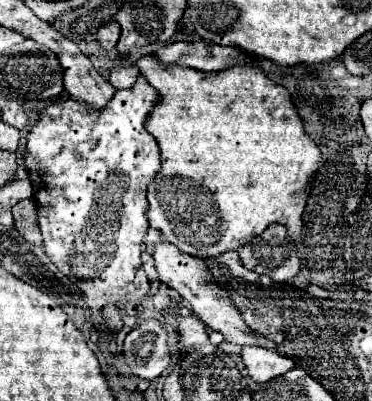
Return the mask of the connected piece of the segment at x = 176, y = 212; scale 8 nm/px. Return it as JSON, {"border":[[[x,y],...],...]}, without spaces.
{"border":[[[143,56],[137,66],[161,96],[147,120],[147,130],[161,148],[161,170],[147,190],[147,218],[151,228],[161,230],[181,252],[199,258],[239,250],[275,222],[287,226],[289,236],[299,236],[311,180],[321,164],[321,150],[303,132],[303,120],[287,90],[275,86],[257,60],[219,72],[161,66],[149,56]]]}

